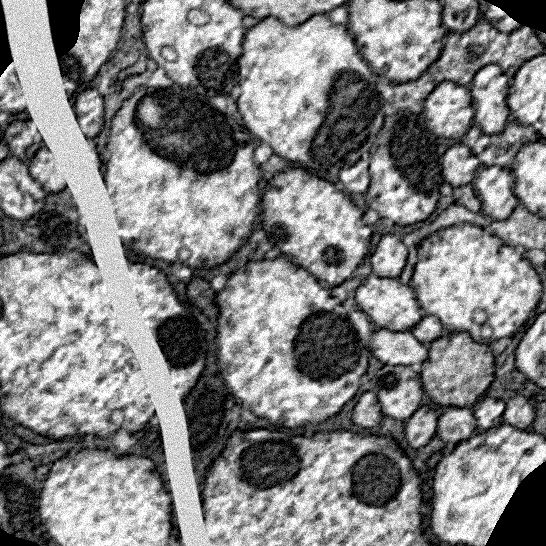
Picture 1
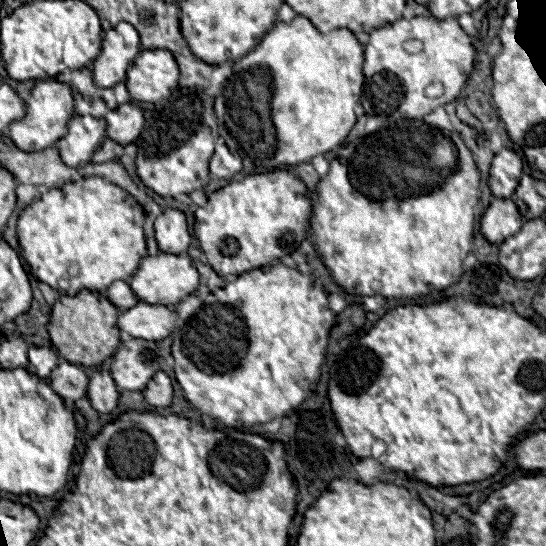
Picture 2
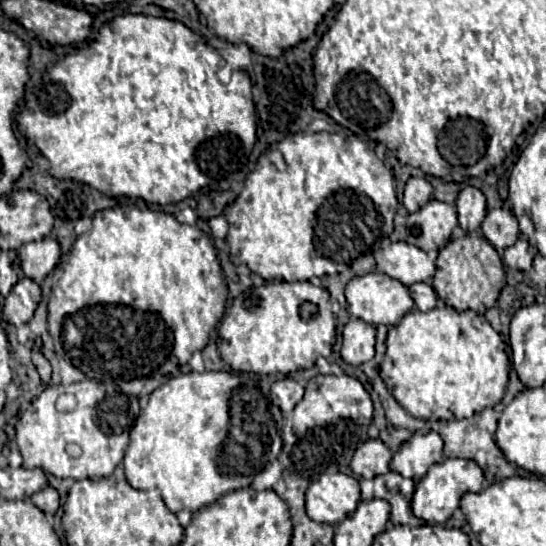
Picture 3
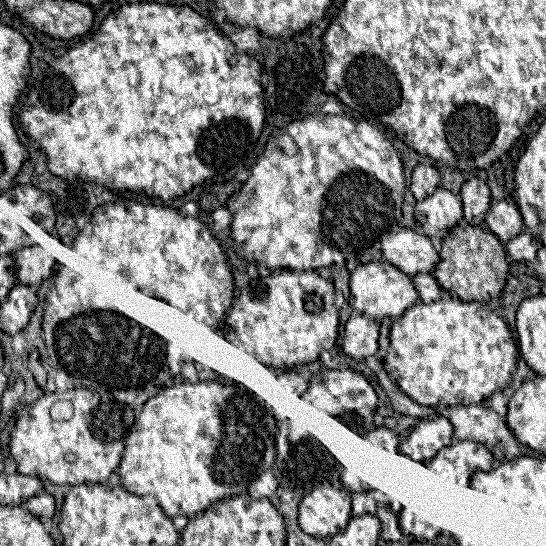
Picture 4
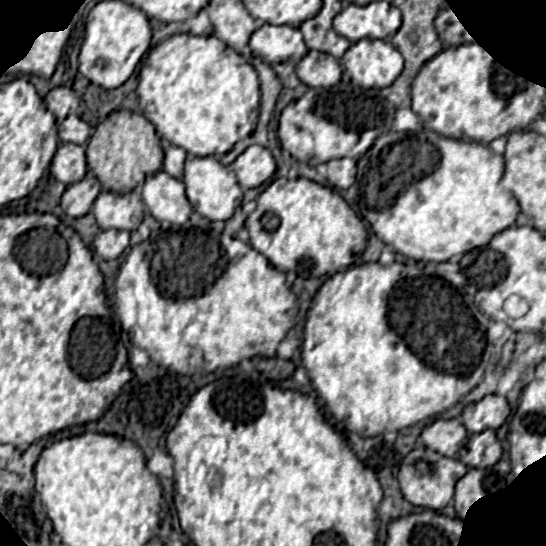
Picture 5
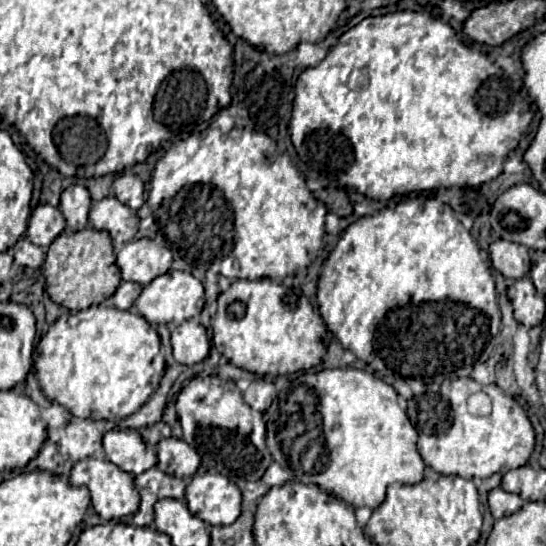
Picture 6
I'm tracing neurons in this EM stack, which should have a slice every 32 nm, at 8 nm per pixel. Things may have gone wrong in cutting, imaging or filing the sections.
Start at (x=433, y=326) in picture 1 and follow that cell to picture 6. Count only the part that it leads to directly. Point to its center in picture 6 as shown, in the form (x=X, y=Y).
(x=127, y=292)

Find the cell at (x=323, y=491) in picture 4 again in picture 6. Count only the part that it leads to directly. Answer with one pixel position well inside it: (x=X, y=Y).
(x=211, y=496)

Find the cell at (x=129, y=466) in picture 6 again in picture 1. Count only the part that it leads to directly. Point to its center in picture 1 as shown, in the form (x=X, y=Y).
(x=494, y=186)

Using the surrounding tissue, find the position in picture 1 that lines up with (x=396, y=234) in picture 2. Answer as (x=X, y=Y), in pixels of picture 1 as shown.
(x=176, y=200)

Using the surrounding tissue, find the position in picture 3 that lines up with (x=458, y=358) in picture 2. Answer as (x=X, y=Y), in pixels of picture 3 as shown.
(x=121, y=138)

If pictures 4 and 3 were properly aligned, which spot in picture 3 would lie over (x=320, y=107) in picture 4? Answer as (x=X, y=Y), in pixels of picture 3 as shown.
(x=310, y=123)

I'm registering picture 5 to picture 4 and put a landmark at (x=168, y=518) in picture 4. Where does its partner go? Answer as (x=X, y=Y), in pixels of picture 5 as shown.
(x=505, y=156)

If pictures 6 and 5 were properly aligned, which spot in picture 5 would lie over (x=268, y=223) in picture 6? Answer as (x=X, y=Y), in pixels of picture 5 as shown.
(x=238, y=309)

